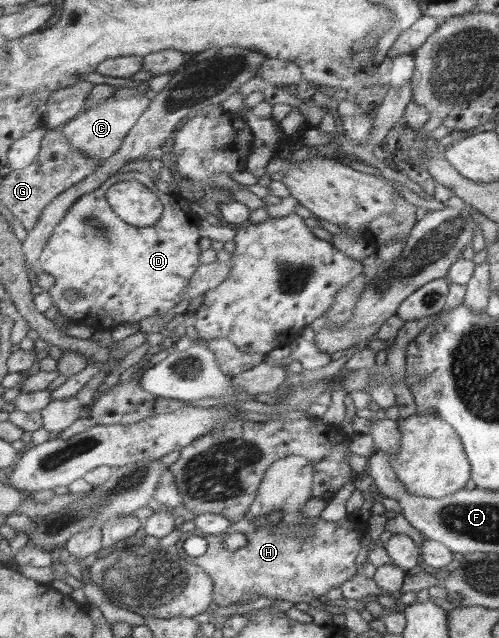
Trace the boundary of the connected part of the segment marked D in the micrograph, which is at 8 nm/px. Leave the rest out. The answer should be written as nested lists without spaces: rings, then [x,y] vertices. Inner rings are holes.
[[[144,172],[114,175],[104,186],[76,201],[46,242],[36,268],[55,278],[49,293],[70,322],[94,328],[116,327],[123,322],[140,324],[144,318],[170,314],[180,304],[192,276],[203,265],[200,260],[202,218],[191,212],[190,200],[180,192],[162,192],[154,182]],[[131,180],[150,187],[164,203],[165,212],[154,226],[128,224],[106,199],[110,186]],[[70,288],[79,292],[78,298],[66,298],[66,290]]]

